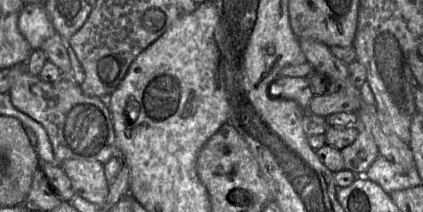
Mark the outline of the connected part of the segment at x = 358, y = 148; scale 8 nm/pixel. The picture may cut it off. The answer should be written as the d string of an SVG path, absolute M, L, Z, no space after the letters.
M358 128L356 140L341 150L344 170L353 172L357 177L365 176L368 168L379 157L378 147L372 134Z

